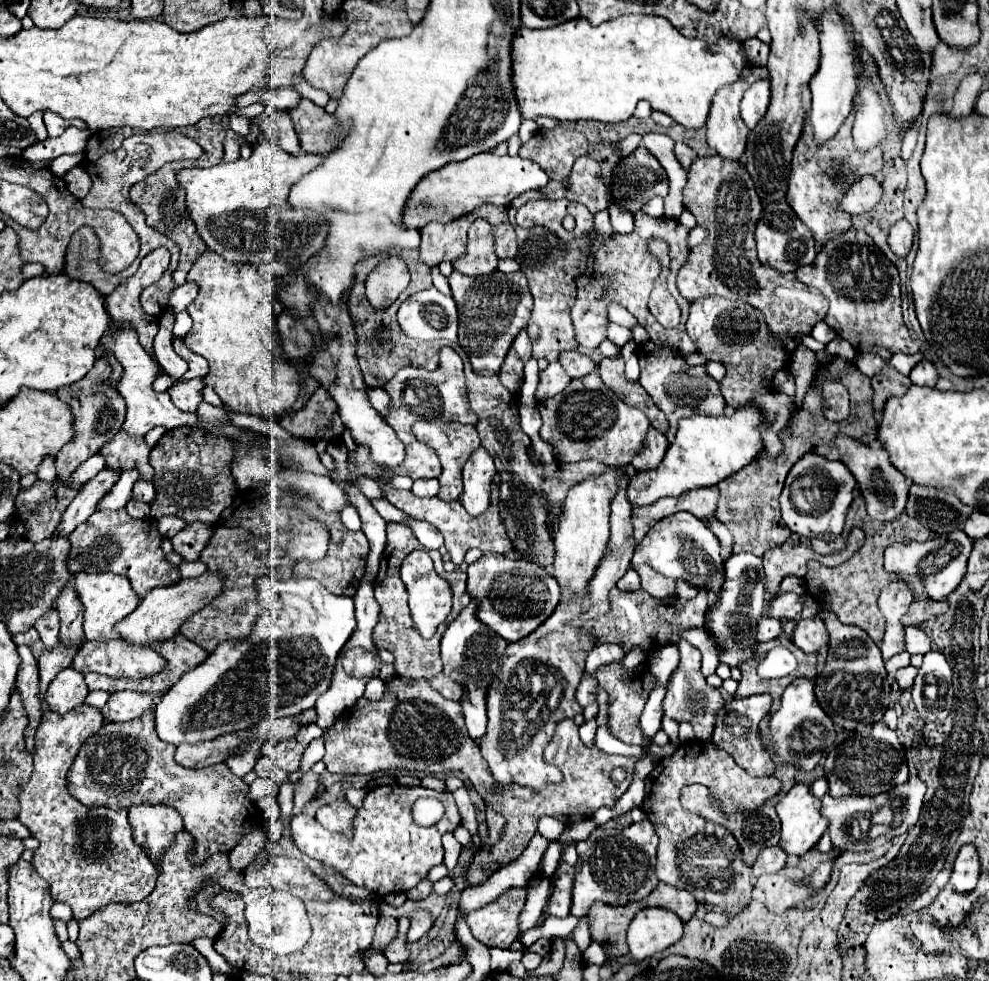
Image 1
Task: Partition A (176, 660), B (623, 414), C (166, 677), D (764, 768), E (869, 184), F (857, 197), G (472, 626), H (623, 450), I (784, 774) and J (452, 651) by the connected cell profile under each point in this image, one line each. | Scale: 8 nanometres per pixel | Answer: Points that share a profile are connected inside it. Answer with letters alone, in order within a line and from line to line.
A C
B H
D
E F
G J
I

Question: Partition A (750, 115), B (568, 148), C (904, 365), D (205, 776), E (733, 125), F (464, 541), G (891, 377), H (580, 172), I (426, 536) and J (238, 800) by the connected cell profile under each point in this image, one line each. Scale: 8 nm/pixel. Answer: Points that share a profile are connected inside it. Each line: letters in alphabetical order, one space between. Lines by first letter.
A
B
C
D J
E
F
G
H
I

